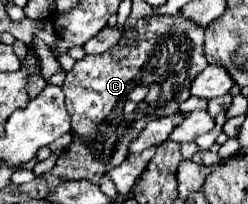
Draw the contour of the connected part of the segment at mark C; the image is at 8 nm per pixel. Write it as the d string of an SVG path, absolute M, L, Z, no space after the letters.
M146 16L136 22L136 42L130 40L124 32L116 46L108 48L108 52L98 56L84 56L82 60L76 60L74 68L66 74L64 80L64 94L68 112L72 116L72 128L90 128L88 136L72 136L72 144L66 152L60 154L56 166L44 174L46 180L54 174L56 186L70 182L70 180L90 180L96 182L100 176L118 164L122 164L128 156L128 146L136 136L142 132L142 128L150 120L158 120L162 116L176 114L180 104L190 98L190 86L196 80L196 76L208 66L206 54L204 54L204 28L188 20L186 16Z

